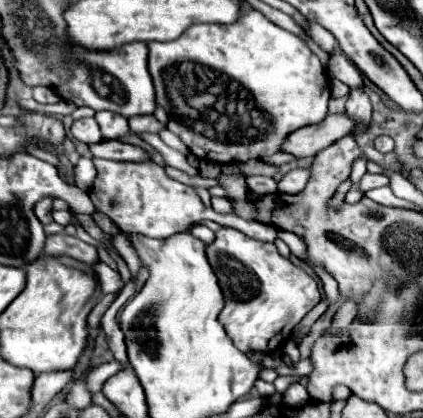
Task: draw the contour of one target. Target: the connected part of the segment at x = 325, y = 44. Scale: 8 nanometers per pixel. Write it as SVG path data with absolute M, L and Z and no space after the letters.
M310 23L310 29L306 31L312 39L314 39L314 43L318 43L326 53L332 53L334 49L336 49L336 39L334 39L334 35L328 31L328 29L324 29L322 25L318 25L318 23Z

